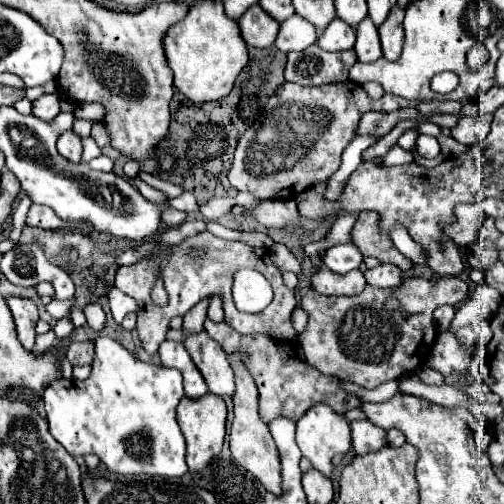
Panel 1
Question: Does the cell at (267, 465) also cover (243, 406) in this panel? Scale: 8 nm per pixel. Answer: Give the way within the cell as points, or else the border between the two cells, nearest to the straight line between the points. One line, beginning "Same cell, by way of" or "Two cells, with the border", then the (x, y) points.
Same cell, by way of (249, 436)

